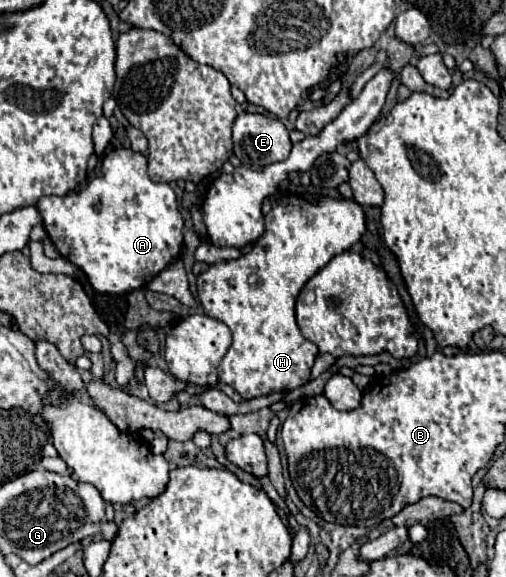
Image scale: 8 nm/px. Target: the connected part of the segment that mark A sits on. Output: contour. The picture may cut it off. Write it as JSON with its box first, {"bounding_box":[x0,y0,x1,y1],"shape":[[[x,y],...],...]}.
{"bounding_box":[36,149,184,295],"shape":[[[132,149],[108,151],[98,175],[94,175],[84,189],[64,197],[46,197],[40,203],[36,207],[38,211],[42,209],[40,215],[48,237],[60,255],[82,269],[90,285],[100,293],[124,295],[140,289],[180,257],[184,245],[184,217],[178,211],[176,193],[168,183],[154,183],[148,177],[146,157]]]}

